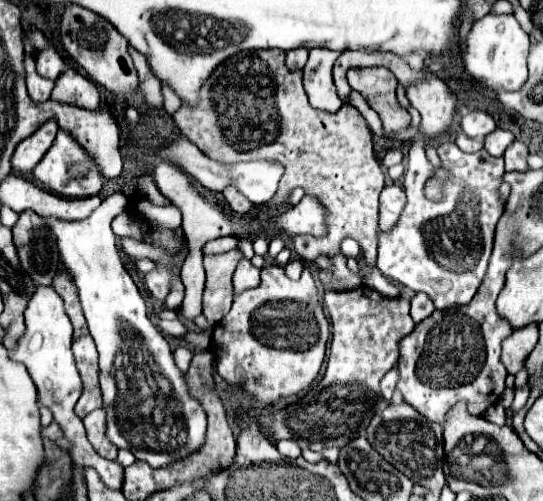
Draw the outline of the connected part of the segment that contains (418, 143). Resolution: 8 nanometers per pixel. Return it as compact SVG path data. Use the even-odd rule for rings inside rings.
M416 134L410 144L408 170L404 174L406 206L402 220L390 234L378 236L378 268L390 280L426 292L438 310L450 306L464 306L472 300L482 278L486 276L494 228L504 208L500 204L498 188L502 184L504 160L490 156L486 150L474 154L462 152L454 142L438 146L440 168L448 170L448 180L442 184L442 200L434 202L424 194L424 186L434 174L434 168L425 153L425 140Z

